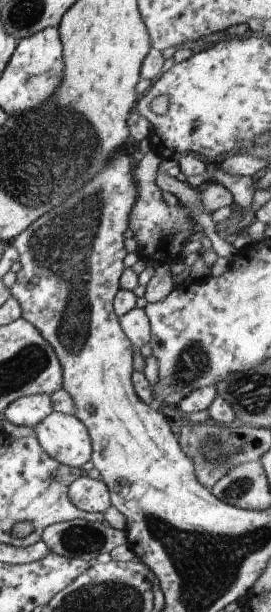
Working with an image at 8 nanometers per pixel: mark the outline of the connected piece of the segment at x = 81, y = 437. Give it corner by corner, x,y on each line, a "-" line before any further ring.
53,411
33,427
43,450
65,466
80,468
91,460
92,442
75,415

